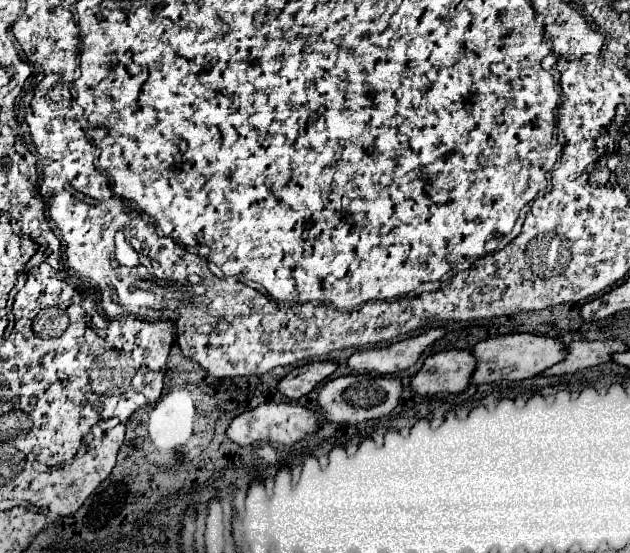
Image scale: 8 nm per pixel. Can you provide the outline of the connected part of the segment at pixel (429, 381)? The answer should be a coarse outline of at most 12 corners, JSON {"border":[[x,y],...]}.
{"border":[[467,350],[425,358],[415,394],[463,392],[475,360]]}

